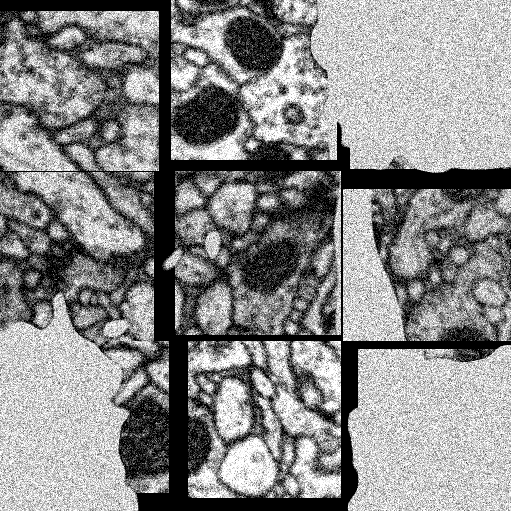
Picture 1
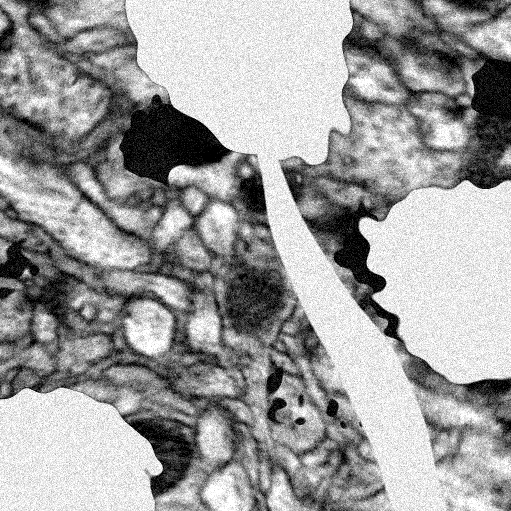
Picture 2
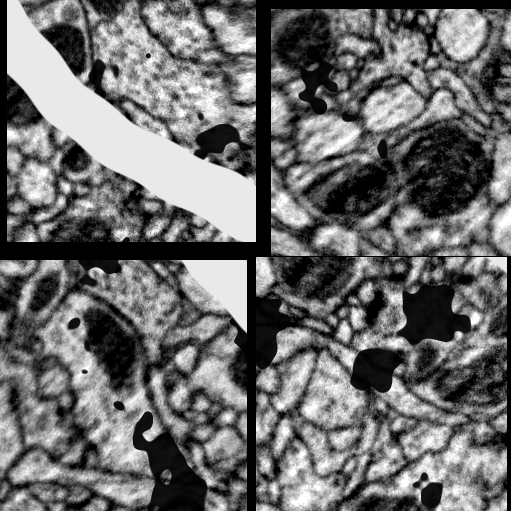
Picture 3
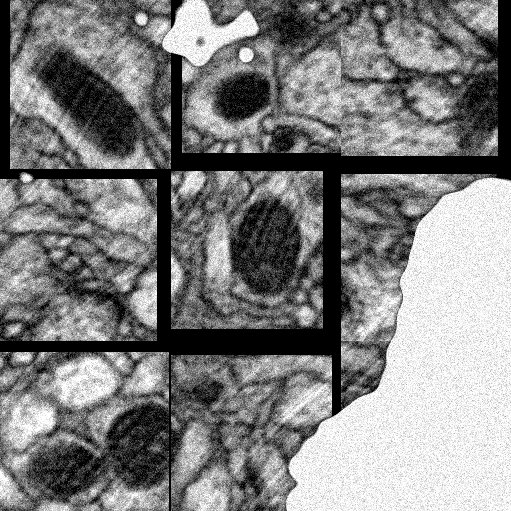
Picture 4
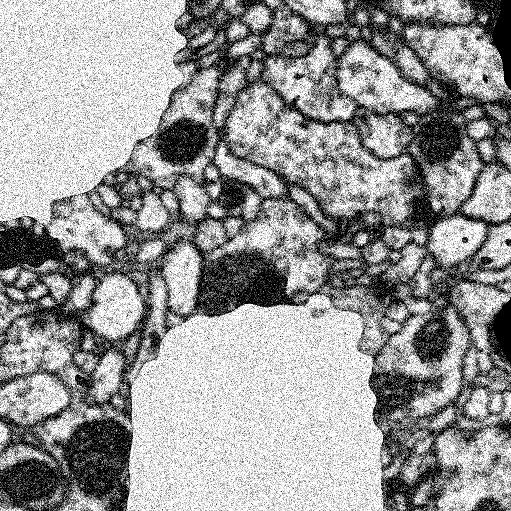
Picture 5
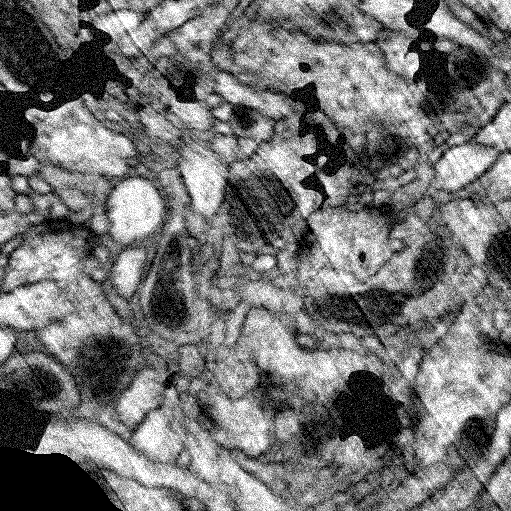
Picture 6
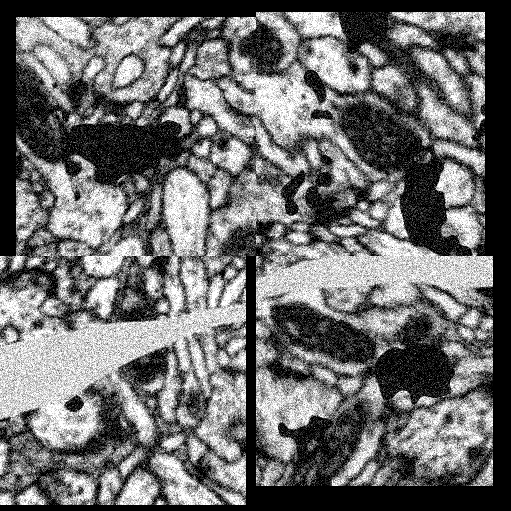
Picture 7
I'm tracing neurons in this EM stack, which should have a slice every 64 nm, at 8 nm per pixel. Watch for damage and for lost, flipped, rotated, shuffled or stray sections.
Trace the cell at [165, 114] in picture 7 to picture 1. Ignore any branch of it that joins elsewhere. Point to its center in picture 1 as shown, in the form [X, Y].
[233, 204]

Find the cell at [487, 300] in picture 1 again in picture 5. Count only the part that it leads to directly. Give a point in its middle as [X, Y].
[397, 313]

